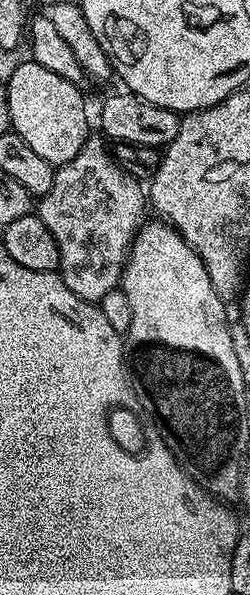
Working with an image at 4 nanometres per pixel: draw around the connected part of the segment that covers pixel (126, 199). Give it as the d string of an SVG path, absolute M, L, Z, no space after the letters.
M93 133L69 163L54 170L51 193L40 196L36 204L36 214L59 245L61 280L89 303L100 304L107 293L118 290L130 248L146 218L147 195L137 183L138 176L119 166L110 144Z

